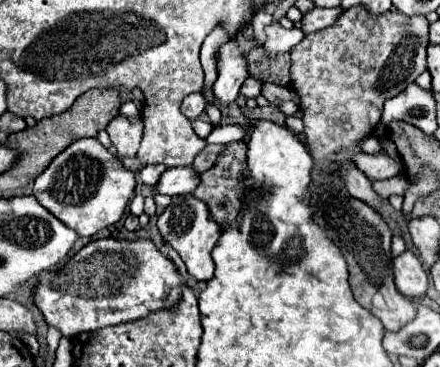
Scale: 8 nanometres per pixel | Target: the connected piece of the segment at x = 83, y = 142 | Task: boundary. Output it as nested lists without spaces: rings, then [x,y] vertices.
[[[79,138],[79,142],[65,148],[49,168],[35,178],[33,196],[79,236],[93,236],[123,216],[135,194],[135,186],[135,174],[125,168],[113,152],[101,146],[97,138]]]

